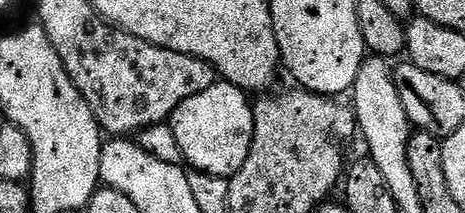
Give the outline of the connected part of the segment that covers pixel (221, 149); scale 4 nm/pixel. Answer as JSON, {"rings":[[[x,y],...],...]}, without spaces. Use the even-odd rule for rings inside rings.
{"rings":[[[217,82],[193,98],[185,98],[169,121],[184,161],[205,174],[230,178],[245,166],[253,142],[253,104],[236,84]],[[248,100],[248,101],[247,101]]]}

